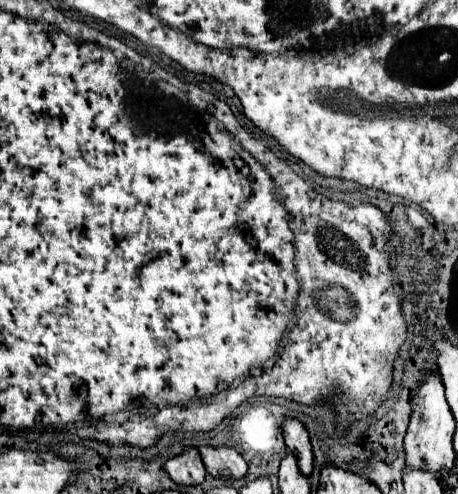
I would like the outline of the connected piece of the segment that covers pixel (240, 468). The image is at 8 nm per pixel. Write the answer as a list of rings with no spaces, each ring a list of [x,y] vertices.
[[[199,446],[199,454],[211,476],[241,478],[247,472],[247,462],[231,446]]]

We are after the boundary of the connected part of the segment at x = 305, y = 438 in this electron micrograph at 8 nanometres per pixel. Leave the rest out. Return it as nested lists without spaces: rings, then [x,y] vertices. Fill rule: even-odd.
[[[287,416],[285,418],[285,424],[283,426],[283,438],[285,438],[285,444],[289,448],[289,452],[297,458],[299,462],[299,468],[303,474],[311,474],[313,470],[313,452],[311,452],[311,444],[309,444],[309,434],[305,430],[305,426]]]

